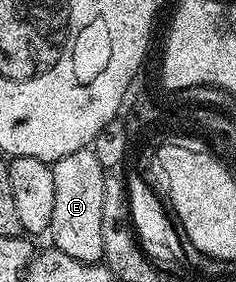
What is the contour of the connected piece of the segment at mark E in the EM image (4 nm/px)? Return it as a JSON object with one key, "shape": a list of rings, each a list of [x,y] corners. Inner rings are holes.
{"shape":[[[91,148],[70,152],[70,156],[62,156],[51,163],[54,172],[54,216],[50,238],[53,238],[55,249],[66,252],[66,256],[74,256],[79,262],[99,263],[104,257],[102,252],[102,196],[106,172],[102,164],[98,164],[98,156],[94,156]]]}

